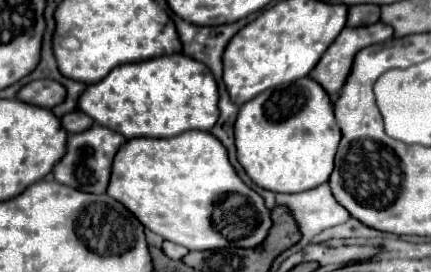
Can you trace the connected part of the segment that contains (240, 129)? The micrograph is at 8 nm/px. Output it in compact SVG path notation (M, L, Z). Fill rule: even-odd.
M301 77L293 83L279 85L259 93L253 101L241 105L239 117L235 121L235 145L239 163L259 187L277 193L299 193L329 181L339 141L341 129L335 121L331 99L325 93L325 89L311 77Z

